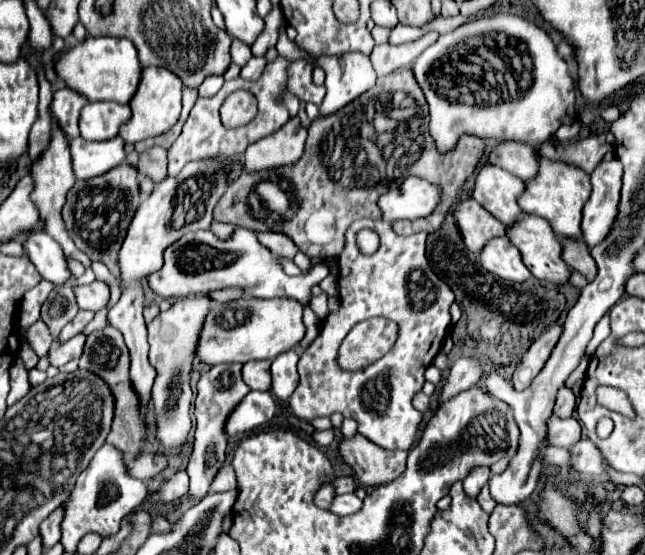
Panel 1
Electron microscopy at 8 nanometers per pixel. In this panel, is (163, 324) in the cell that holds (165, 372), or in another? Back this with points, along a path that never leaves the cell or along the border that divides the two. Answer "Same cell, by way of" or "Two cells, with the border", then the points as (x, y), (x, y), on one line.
Same cell, by way of (167, 348)

